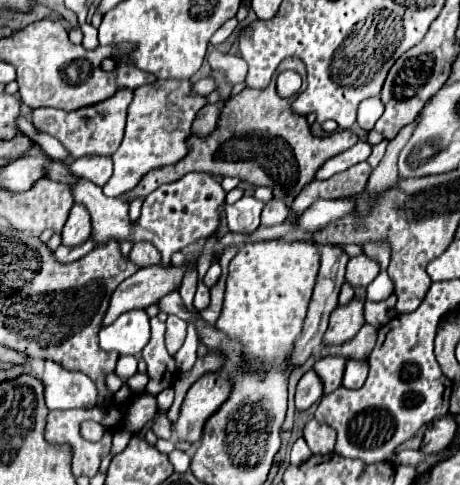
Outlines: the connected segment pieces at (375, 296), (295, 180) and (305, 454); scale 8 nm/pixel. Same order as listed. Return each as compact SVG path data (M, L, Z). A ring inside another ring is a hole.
M382 270L382 272L368 284L368 294L366 294L366 298L372 300L372 302L380 302L380 300L386 300L392 292L394 292L394 284L392 284L388 272Z
M288 58L278 68L272 82L264 90L244 88L240 94L228 98L220 110L216 130L204 138L192 136L190 152L184 160L174 166L158 168L144 176L144 180L132 192L124 194L122 200L146 198L160 184L170 184L186 176L188 172L208 172L214 176L238 176L254 186L270 186L274 198L284 200L288 206L300 194L300 190L314 178L316 170L332 156L352 148L358 136L352 130L338 130L332 136L314 136L306 116L292 112L293 97L280 98L276 94L276 79L280 72L293 70L302 77L300 92L307 88L306 68L302 60Z
M300 437L293 444L290 452L290 461L294 465L305 462L312 455L303 437Z

